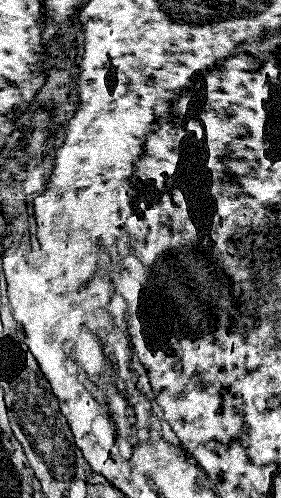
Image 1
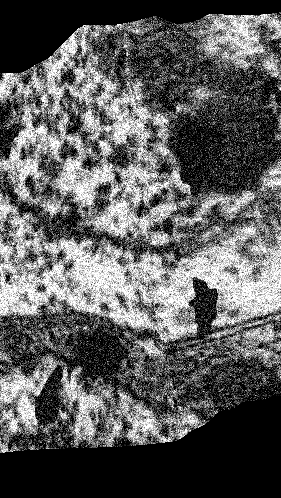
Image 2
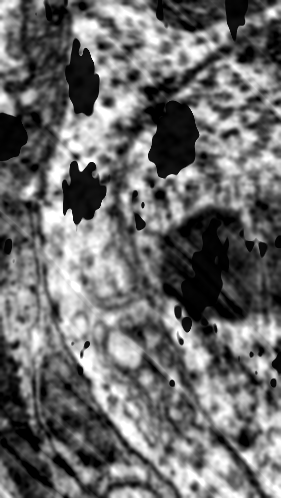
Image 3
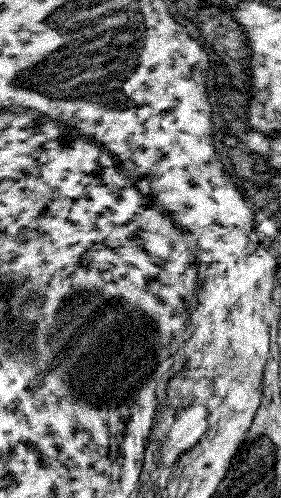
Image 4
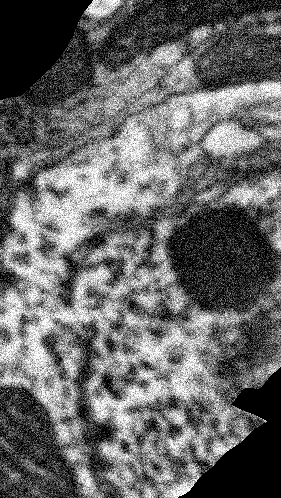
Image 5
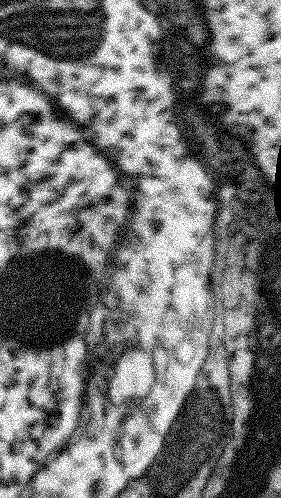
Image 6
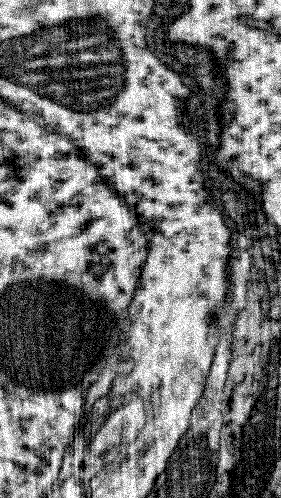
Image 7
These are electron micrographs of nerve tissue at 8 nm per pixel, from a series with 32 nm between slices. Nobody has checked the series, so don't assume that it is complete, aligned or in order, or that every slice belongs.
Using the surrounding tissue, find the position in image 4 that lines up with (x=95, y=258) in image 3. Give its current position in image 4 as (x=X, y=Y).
(x=221, y=321)

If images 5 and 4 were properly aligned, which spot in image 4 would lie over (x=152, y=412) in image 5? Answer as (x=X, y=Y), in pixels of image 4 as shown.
(x=51, y=188)

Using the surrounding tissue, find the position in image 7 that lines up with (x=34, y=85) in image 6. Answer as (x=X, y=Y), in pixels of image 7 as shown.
(x=64, y=131)

